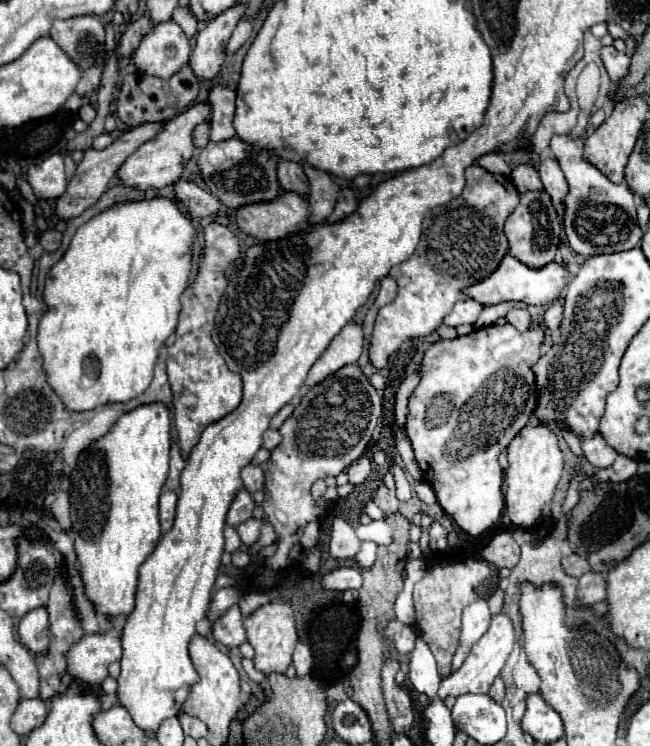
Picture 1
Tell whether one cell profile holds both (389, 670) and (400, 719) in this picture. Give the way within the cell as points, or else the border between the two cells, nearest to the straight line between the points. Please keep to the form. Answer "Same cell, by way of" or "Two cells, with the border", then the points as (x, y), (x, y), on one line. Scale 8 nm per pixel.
Same cell, by way of (392, 692), (398, 699), (409, 718)

